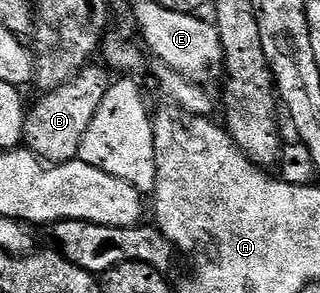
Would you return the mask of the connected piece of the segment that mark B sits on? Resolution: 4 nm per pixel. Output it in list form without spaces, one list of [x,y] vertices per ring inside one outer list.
[[[84,66],[77,77],[61,84],[61,88],[46,91],[39,96],[43,98],[36,100],[35,107],[26,111],[22,145],[44,162],[54,164],[78,159],[81,140],[85,140],[85,132],[89,132],[89,124],[93,124],[93,116],[97,116],[97,108],[101,108],[101,100],[105,100],[109,85],[108,71],[99,66]]]

